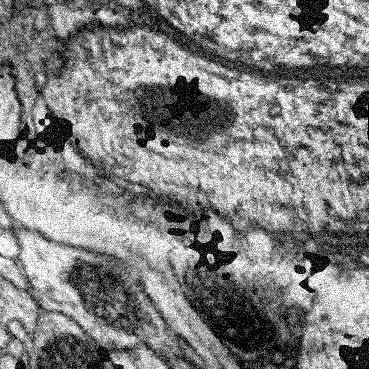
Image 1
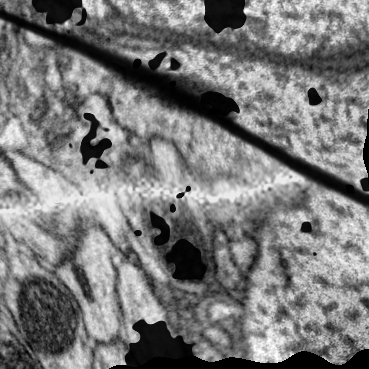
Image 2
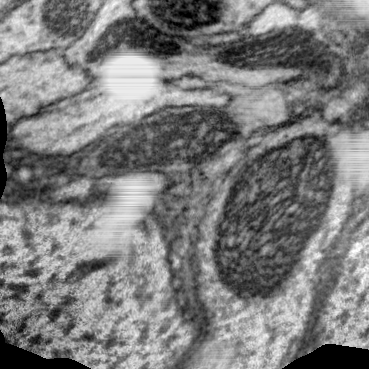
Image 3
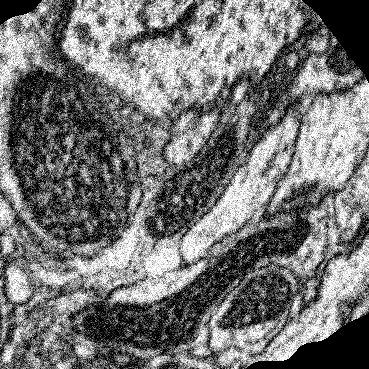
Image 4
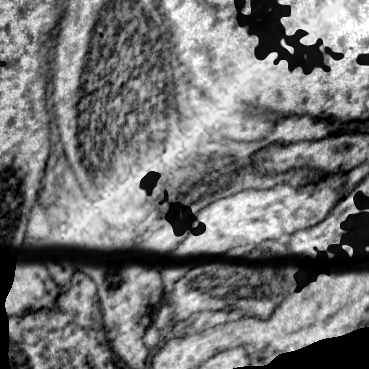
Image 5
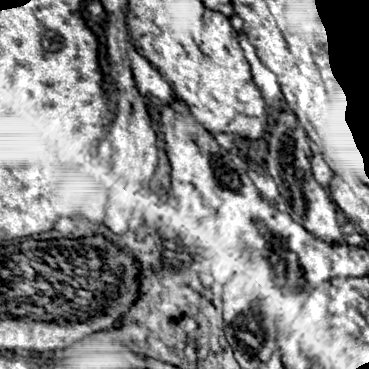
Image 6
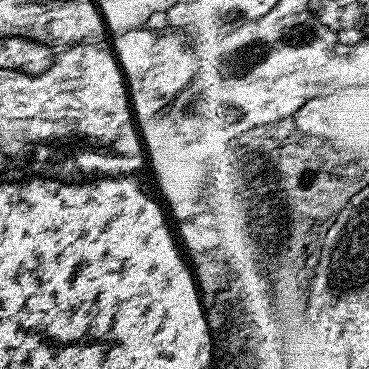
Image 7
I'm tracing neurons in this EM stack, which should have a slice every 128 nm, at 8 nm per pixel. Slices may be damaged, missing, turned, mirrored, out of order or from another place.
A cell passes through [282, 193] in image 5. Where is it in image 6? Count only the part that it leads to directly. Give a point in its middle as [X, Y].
[218, 200]

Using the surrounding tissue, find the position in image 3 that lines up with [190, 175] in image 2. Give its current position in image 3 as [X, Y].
[194, 195]

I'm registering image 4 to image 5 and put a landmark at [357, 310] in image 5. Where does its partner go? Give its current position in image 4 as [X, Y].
[349, 295]

